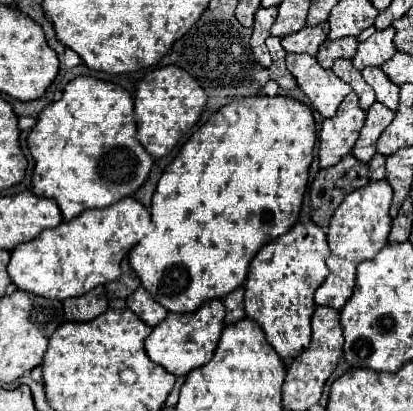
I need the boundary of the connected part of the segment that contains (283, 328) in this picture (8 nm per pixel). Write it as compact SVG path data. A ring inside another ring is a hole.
M298 222L286 234L270 240L254 256L244 282L244 310L256 320L266 340L280 358L296 358L310 344L310 316L314 312L314 290L328 276L326 258L330 254L326 234L314 222Z

